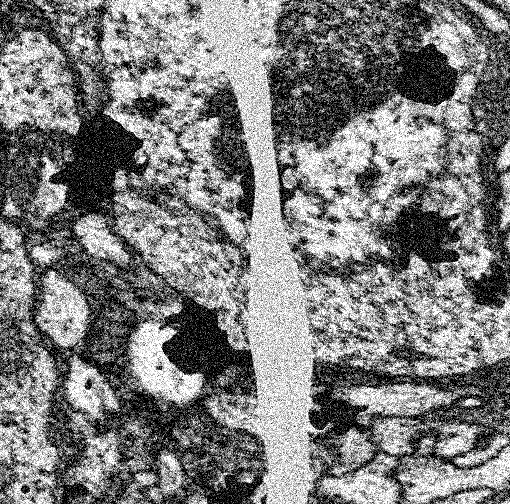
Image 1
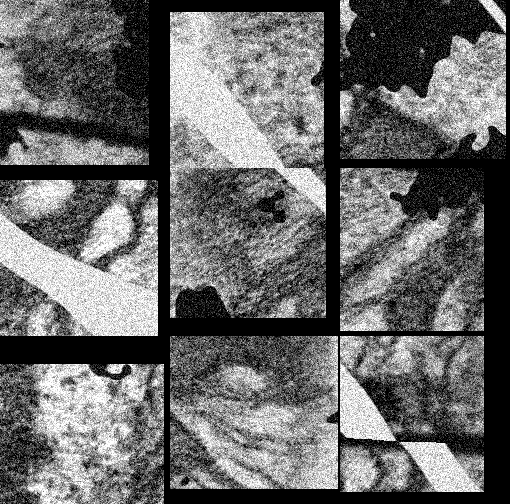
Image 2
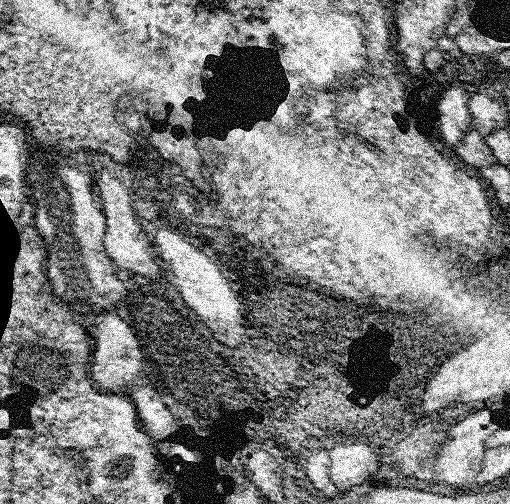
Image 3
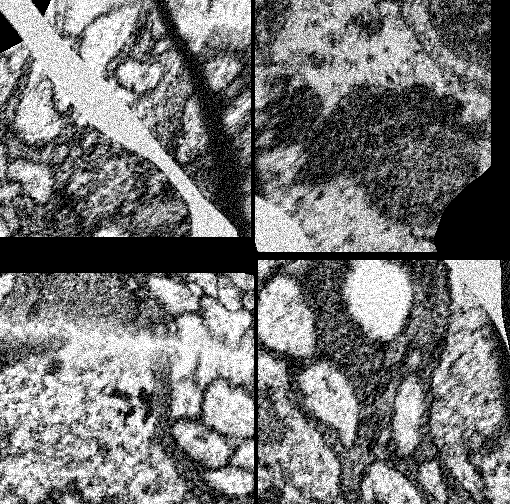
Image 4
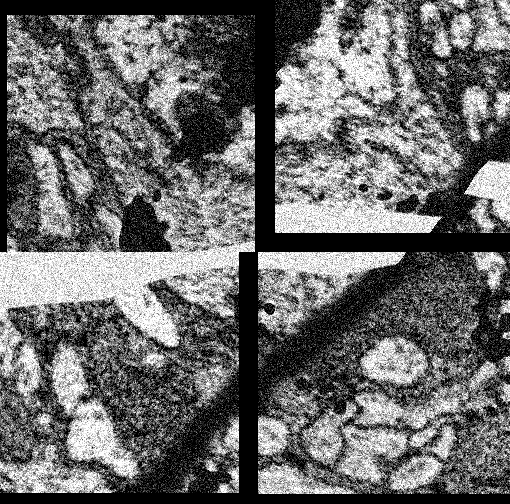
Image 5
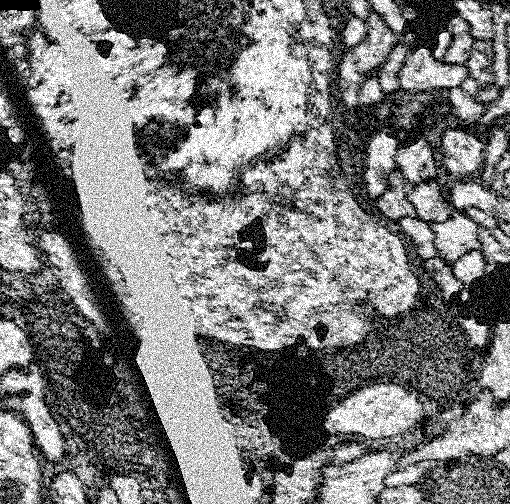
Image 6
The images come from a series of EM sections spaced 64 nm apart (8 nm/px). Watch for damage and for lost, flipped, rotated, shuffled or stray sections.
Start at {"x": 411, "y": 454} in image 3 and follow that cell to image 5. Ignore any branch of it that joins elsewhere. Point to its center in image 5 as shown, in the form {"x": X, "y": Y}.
{"x": 323, "y": 443}

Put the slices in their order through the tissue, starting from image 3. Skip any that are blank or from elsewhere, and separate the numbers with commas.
3, 6, 5, 2, 4, 1

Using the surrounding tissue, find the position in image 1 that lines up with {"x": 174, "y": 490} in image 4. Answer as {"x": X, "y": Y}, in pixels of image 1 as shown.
{"x": 462, "y": 183}

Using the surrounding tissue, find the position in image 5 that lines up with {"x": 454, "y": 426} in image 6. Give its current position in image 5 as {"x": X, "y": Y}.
{"x": 468, "y": 378}

